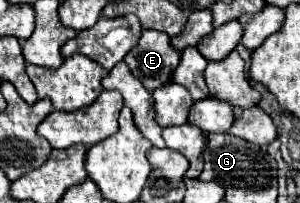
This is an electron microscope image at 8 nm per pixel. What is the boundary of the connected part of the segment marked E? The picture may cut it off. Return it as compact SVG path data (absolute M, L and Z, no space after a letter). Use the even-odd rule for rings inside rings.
M144 31L124 63L148 91L154 91L172 79L172 73L180 63L180 53L170 45L166 33Z

